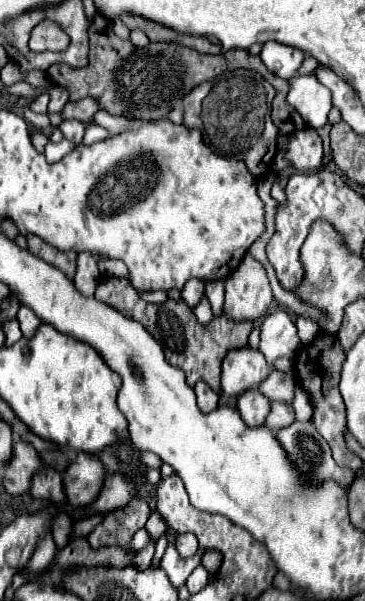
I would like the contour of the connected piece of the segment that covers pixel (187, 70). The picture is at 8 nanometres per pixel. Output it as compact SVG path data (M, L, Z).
M95 16L93 26L89 28L89 64L85 68L71 68L67 64L53 64L47 74L51 82L67 88L69 100L81 100L85 96L91 96L101 102L101 108L109 114L133 114L141 118L143 122L157 122L167 116L167 112L181 100L183 94L199 86L201 82L213 80L221 72L227 70L253 70L259 72L269 84L275 88L275 98L271 104L271 120L279 128L281 134L295 132L295 124L291 118L293 110L287 106L285 96L289 90L289 82L271 74L259 56L247 54L247 50L229 50L225 54L209 56L199 54L197 50L183 48L179 44L167 44L167 42L151 42L147 48L135 48L129 40L123 42L113 34L111 22L107 22L103 16Z

